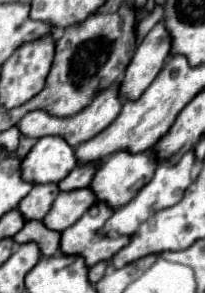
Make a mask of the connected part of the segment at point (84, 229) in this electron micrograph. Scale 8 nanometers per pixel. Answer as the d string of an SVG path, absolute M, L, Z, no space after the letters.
M95 203L75 225L61 233L59 251L63 255L83 257L87 267L93 267L99 261L109 261L129 241L129 237L97 237L97 231L111 215L113 209L103 203Z

